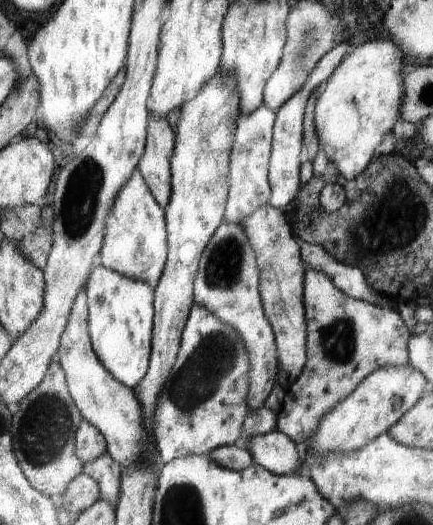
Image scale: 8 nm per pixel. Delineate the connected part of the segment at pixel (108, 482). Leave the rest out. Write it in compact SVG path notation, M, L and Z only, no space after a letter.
M108 453L98 458L95 462L88 462L85 465L84 473L91 475L99 481L102 499L113 503L115 507L120 503L123 494L123 465Z

